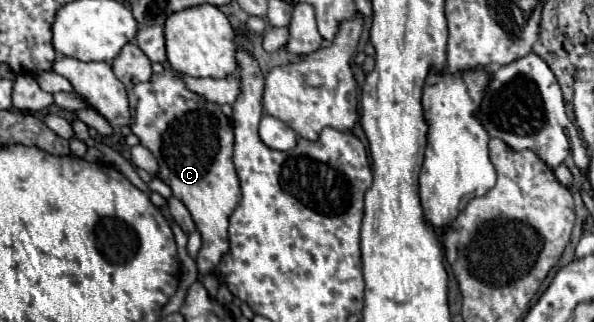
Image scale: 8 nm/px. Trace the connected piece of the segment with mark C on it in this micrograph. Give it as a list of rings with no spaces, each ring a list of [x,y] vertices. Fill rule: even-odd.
[[[165,69],[163,73],[153,73],[151,81],[135,85],[129,91],[129,103],[131,103],[133,119],[135,119],[135,123],[131,123],[131,131],[139,137],[141,145],[145,145],[157,159],[157,163],[159,163],[157,179],[161,179],[165,185],[169,185],[173,195],[189,209],[189,213],[197,225],[197,231],[201,233],[203,245],[201,245],[201,251],[195,261],[197,261],[199,273],[207,275],[207,273],[215,271],[221,257],[229,251],[229,237],[227,237],[229,215],[233,213],[233,209],[237,207],[237,203],[241,199],[239,179],[237,179],[237,173],[235,173],[235,167],[231,161],[231,157],[233,157],[231,119],[225,117],[223,111],[219,111],[217,103],[209,103],[207,99],[189,91],[183,77],[171,69]],[[187,113],[189,113],[189,123],[173,123],[173,121],[185,117]]]

